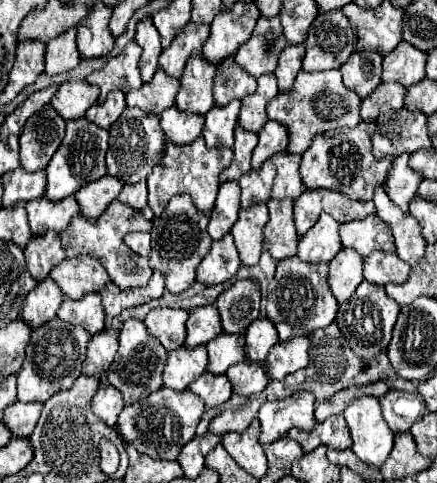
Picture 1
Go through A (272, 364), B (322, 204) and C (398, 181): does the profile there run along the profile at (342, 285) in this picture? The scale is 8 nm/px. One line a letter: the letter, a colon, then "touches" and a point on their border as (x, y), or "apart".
A: apart
B: apart
C: apart

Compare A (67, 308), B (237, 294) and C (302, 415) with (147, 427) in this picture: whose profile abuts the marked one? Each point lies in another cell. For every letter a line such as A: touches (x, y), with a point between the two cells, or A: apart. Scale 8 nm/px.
A: apart
B: apart
C: apart

